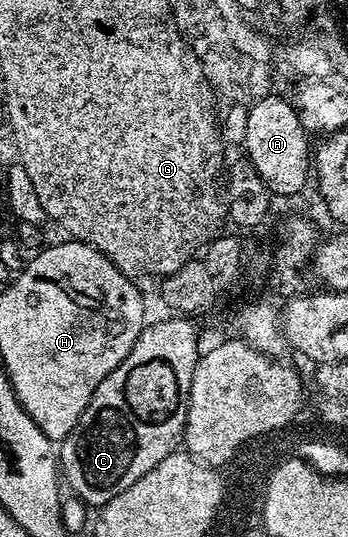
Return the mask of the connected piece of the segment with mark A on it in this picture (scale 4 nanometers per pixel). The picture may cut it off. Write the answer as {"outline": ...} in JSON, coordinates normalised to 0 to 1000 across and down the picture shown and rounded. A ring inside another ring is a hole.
{"outline":[[[750,179],[721,190],[695,277],[713,298],[730,304],[741,326],[753,326],[753,333],[784,361],[796,369],[828,365],[836,369],[871,348],[891,324],[888,250],[868,236],[833,190],[813,181],[767,179]]]}

